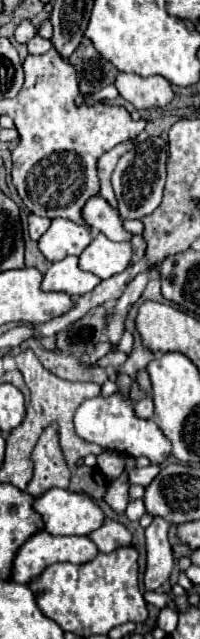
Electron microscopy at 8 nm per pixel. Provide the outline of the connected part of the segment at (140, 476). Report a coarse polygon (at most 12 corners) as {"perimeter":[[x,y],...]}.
{"perimeter":[[157,464],[129,472],[131,484],[147,488],[161,468]]}

